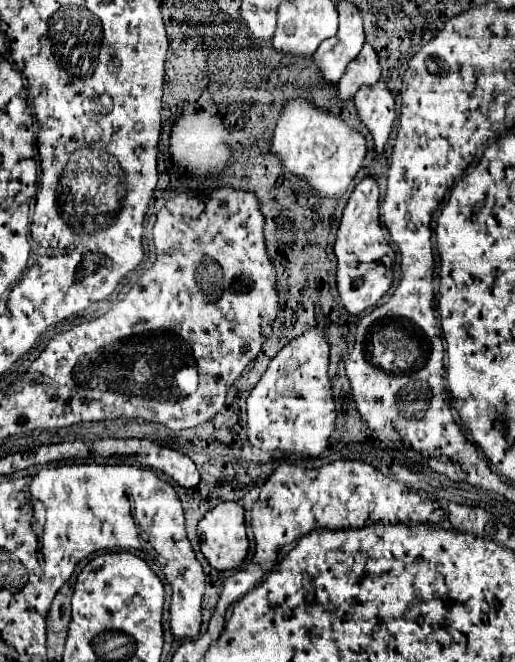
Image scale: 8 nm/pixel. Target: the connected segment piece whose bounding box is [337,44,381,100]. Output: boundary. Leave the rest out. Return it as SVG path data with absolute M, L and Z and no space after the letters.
M365 44L359 56L347 66L345 76L339 80L337 98L349 100L355 96L355 92L361 86L375 86L375 82L379 80L379 74L381 74L381 68L377 62L377 54L369 44Z

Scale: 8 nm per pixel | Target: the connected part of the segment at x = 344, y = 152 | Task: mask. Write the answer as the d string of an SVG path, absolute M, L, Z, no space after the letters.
M297 98L287 102L279 116L269 152L279 158L285 172L303 178L319 198L339 198L359 172L367 146L365 138L351 130L337 114L321 112L307 100Z

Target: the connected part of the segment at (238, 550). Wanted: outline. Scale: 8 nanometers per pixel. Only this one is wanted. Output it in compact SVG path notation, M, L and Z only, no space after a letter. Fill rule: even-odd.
M221 502L213 510L209 510L199 520L199 540L201 540L201 552L209 560L209 564L217 570L231 570L241 566L241 562L247 556L249 540L245 534L245 510L237 502Z

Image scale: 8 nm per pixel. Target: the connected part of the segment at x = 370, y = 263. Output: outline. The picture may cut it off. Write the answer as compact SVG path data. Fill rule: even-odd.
M363 178L359 182L343 210L343 218L337 230L335 256L337 256L337 292L349 314L361 314L363 310L375 306L381 296L391 288L393 282L393 260L395 252L385 240L379 224L379 188L373 178Z

